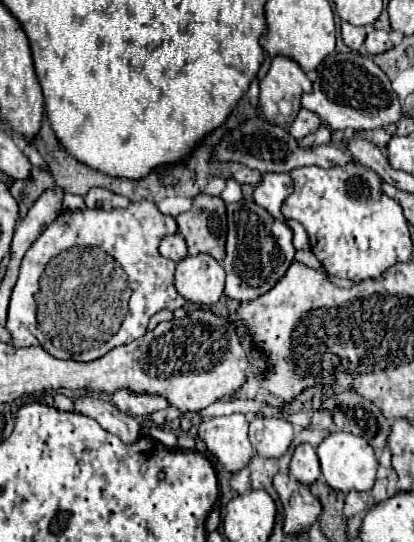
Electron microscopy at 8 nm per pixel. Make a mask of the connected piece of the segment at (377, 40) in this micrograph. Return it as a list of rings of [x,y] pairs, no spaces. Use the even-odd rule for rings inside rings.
[[[370,30],[364,46],[366,46],[366,52],[372,56],[372,54],[382,54],[382,52],[390,50],[394,44],[386,30]]]

